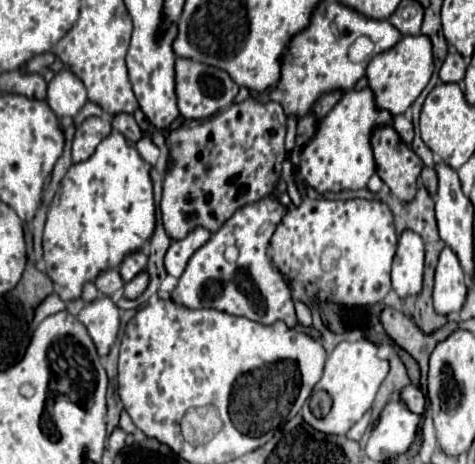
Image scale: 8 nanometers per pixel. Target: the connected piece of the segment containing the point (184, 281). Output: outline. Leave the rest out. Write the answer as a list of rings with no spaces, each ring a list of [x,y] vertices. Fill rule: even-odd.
[[[274,194],[238,208],[232,218],[228,218],[222,228],[192,254],[186,270],[178,280],[178,286],[170,294],[172,302],[186,308],[216,308],[262,324],[274,324],[276,320],[282,320],[288,326],[294,326],[296,312],[290,282],[272,266],[272,260],[268,258],[270,238],[286,212],[286,206],[282,206]],[[228,246],[236,246],[240,250],[240,256],[234,264],[224,260],[224,250]]]

